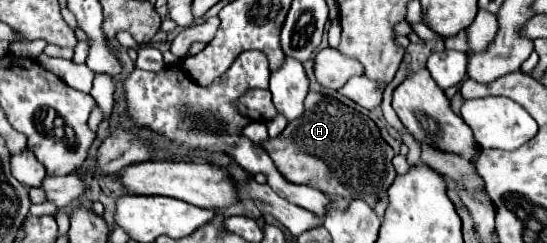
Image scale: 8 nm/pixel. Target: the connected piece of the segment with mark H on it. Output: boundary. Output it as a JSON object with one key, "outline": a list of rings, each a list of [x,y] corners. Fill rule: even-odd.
{"outline":[[[308,93],[304,105],[306,109],[300,119],[290,121],[278,137],[262,145],[276,169],[290,183],[302,183],[320,189],[326,195],[364,199],[370,207],[374,207],[382,197],[386,197],[386,191],[396,177],[392,167],[392,147],[380,137],[380,131],[370,117],[332,97]]]}

